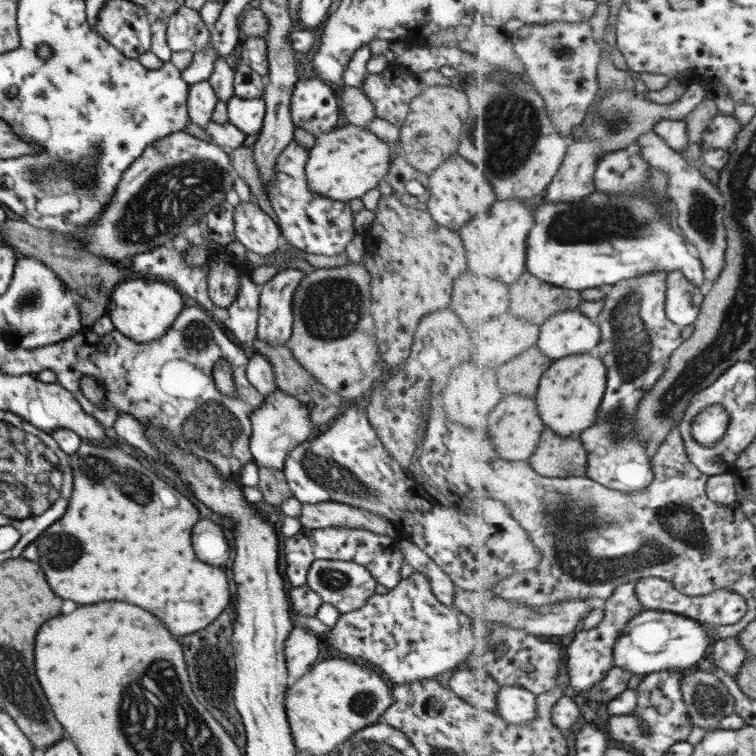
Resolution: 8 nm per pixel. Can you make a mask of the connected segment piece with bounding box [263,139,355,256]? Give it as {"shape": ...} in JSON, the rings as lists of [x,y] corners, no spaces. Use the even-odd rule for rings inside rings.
{"shape":[[[293,139],[277,156],[274,163],[272,182],[263,185],[270,206],[280,225],[280,236],[284,242],[309,254],[321,256],[337,256],[355,236],[353,229],[353,213],[349,204],[343,201],[328,200],[310,192],[304,176],[304,165],[307,152]]]}

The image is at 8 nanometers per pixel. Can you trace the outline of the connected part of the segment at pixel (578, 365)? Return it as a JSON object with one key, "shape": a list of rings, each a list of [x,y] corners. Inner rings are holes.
{"shape":[[[596,352],[567,356],[556,360],[543,375],[543,384],[537,396],[543,422],[561,437],[579,437],[598,419],[599,408],[608,387],[608,368]]]}

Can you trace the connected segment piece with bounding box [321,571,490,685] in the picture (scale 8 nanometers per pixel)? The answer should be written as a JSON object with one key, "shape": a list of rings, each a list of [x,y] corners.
{"shape":[[[414,571],[409,577],[403,578],[397,583],[397,586],[392,589],[388,589],[388,591],[384,594],[376,594],[373,593],[366,601],[361,608],[356,608],[351,612],[346,612],[340,614],[335,621],[333,627],[328,630],[326,637],[323,637],[321,640],[325,642],[329,647],[333,647],[337,649],[341,654],[345,654],[347,658],[361,658],[363,662],[368,662],[373,665],[373,668],[377,668],[381,674],[385,674],[385,678],[389,680],[389,682],[393,682],[393,684],[410,684],[416,682],[417,680],[427,680],[438,674],[441,674],[445,671],[459,670],[464,667],[467,656],[470,655],[471,652],[476,650],[477,646],[483,646],[484,651],[486,649],[486,644],[489,643],[490,637],[488,636],[488,631],[484,628],[483,631],[475,631],[473,628],[472,620],[465,616],[462,612],[459,612],[455,607],[447,606],[441,604],[433,593],[431,593],[431,589],[429,589],[429,581],[427,581],[427,577],[423,575],[423,573],[419,571]]]}

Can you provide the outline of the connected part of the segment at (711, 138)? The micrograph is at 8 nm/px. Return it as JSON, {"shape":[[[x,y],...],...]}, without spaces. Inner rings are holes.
{"shape":[[[735,112],[731,115],[717,115],[703,133],[701,148],[705,151],[731,150],[733,144],[737,145],[742,131],[743,123],[735,116]]]}

